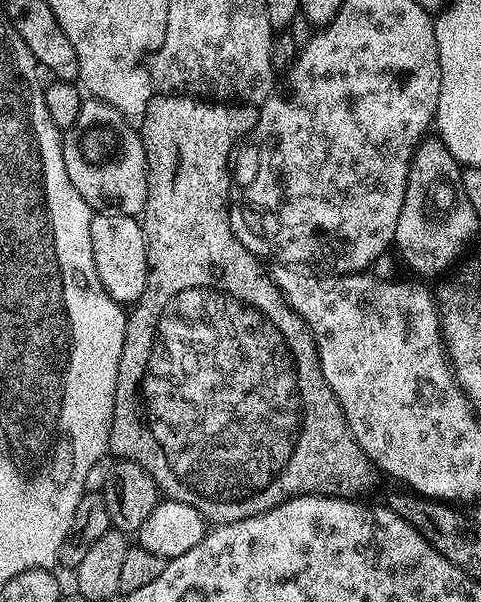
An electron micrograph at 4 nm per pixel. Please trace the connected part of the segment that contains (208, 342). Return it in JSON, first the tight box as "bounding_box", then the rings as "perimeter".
{"bounding_box":[109,93,377,525],"perimeter":[[[170,93],[152,94],[141,120],[143,148],[147,158],[147,200],[141,216],[143,236],[147,239],[147,284],[145,293],[141,293],[138,303],[130,308],[127,316],[125,341],[117,373],[109,451],[116,460],[144,467],[166,498],[193,505],[193,509],[197,509],[197,513],[201,513],[204,520],[211,525],[232,523],[260,515],[299,495],[363,497],[374,485],[375,475],[377,476],[375,464],[353,437],[345,413],[333,389],[329,389],[325,373],[321,373],[319,351],[306,321],[289,306],[259,256],[245,249],[245,245],[237,241],[231,228],[229,204],[233,199],[231,166],[233,152],[236,150],[235,142],[242,135],[250,136],[258,120],[259,107],[255,105],[232,105],[227,101],[204,101],[190,95]]]}

